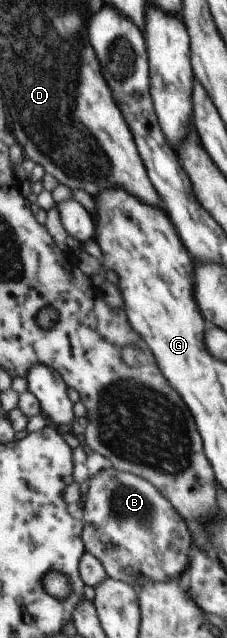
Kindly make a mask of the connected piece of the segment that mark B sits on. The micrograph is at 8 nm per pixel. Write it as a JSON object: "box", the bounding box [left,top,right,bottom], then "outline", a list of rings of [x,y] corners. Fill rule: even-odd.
{"box":[84,467,192,585],"outline":[[[112,467],[91,479],[84,501],[86,552],[95,555],[111,578],[132,585],[163,584],[188,567],[192,533],[165,494],[146,478]]]}

